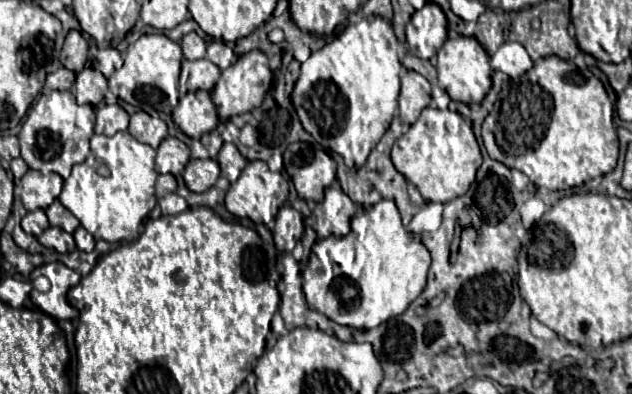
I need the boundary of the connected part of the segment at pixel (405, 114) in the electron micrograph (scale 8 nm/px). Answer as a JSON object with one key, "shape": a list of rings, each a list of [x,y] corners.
{"shape":[[[403,71],[401,75],[401,95],[399,95],[399,117],[403,123],[411,125],[419,113],[431,101],[431,85],[417,71]]]}

